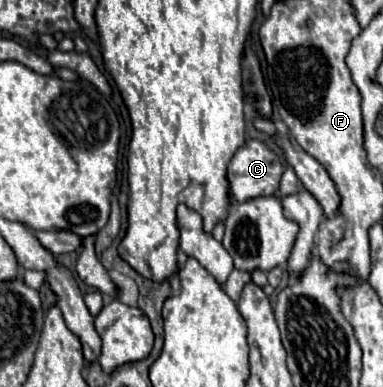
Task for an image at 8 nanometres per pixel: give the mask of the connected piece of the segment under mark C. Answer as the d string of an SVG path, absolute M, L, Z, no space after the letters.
M248 140L228 164L228 188L234 202L272 196L280 184L282 164L260 140Z

